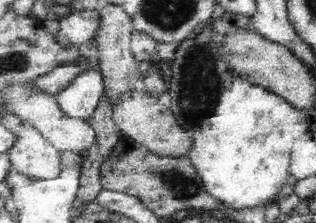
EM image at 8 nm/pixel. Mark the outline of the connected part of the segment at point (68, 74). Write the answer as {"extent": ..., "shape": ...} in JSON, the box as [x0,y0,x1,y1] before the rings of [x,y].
{"extent":[34,54,99,94],"shape":[[[81,54],[77,60],[56,66],[48,73],[34,79],[34,88],[36,90],[46,90],[46,92],[51,94],[57,94],[66,89],[74,79],[78,79],[82,73],[86,73],[90,69],[98,69],[98,65],[99,57],[98,62],[93,64],[93,61],[88,56]]]}

